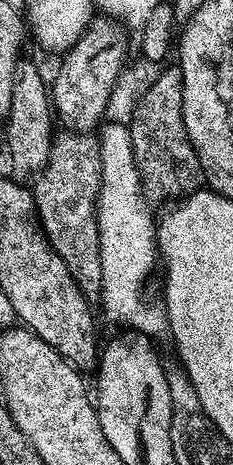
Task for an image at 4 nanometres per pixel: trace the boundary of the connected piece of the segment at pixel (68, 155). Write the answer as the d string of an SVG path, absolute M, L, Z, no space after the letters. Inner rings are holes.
M63 132L55 136L48 162L32 187L33 201L45 237L66 263L85 299L94 305L101 297L100 232L95 213L101 185L100 145L91 134Z

